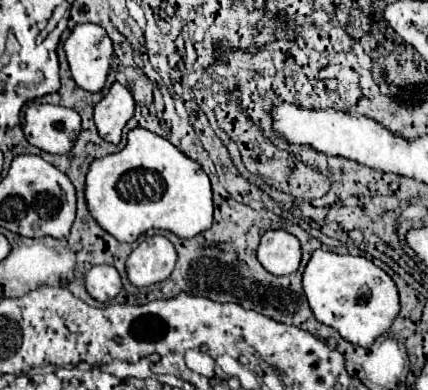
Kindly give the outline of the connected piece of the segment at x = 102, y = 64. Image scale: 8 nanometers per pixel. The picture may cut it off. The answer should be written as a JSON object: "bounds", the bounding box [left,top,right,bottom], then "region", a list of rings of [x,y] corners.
{"bounds":[64,24,112,94],"region":[[[78,24],[68,36],[64,50],[74,82],[90,94],[100,94],[112,60],[112,40],[106,30],[98,24]]]}

